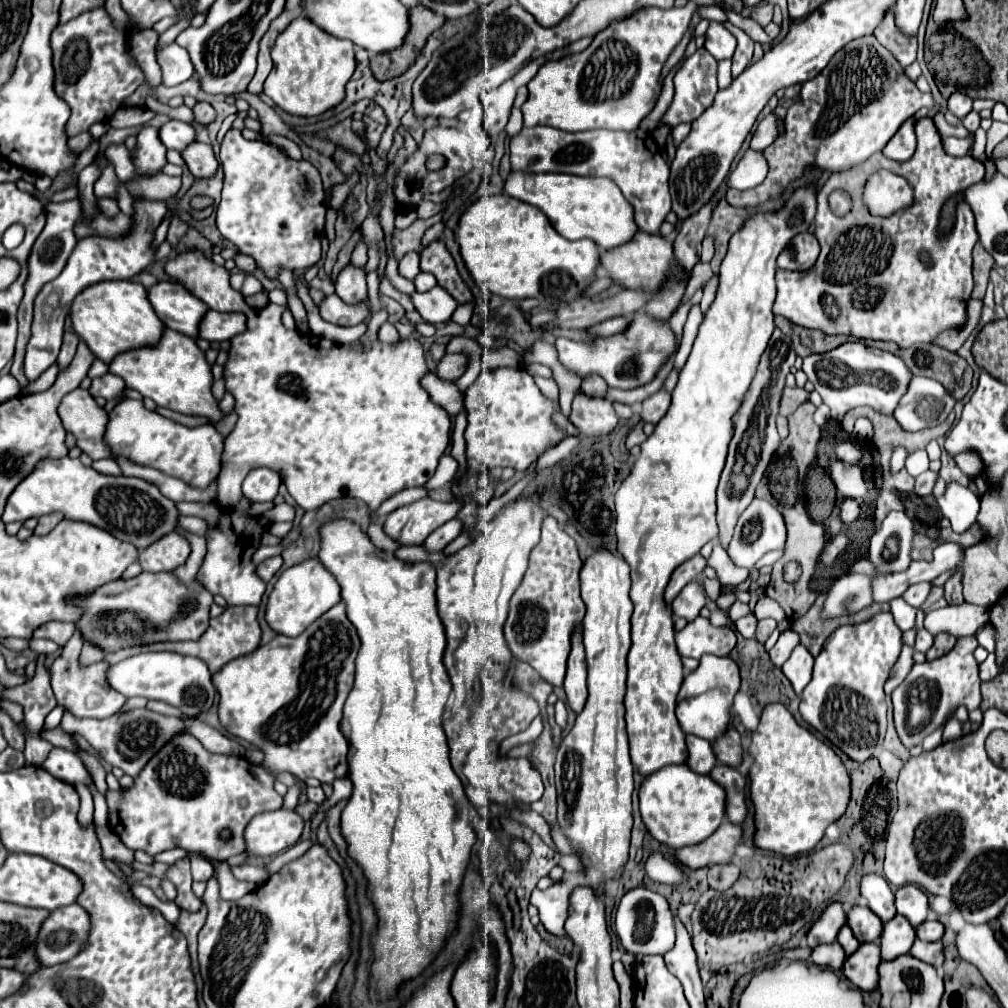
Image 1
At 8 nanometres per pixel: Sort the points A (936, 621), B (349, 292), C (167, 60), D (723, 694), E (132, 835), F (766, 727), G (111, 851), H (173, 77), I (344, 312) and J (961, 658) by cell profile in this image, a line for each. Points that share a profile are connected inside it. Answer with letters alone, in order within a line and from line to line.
A
B
C H
D
E
F
G
I
J

